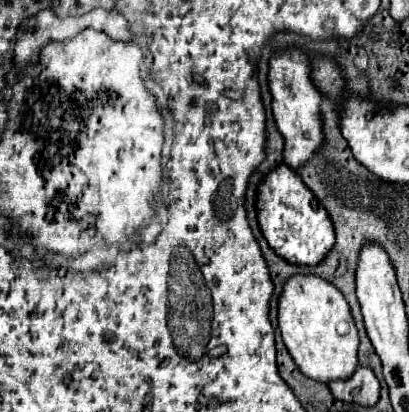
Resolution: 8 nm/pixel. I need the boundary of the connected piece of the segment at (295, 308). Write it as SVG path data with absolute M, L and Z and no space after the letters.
M316 274L290 276L278 298L278 328L280 328L284 346L288 348L290 356L294 358L294 362L298 364L302 374L306 374L308 378L328 384L330 380L350 378L352 372L358 368L358 330L354 326L348 302L344 300L342 292L332 282L328 282Z

